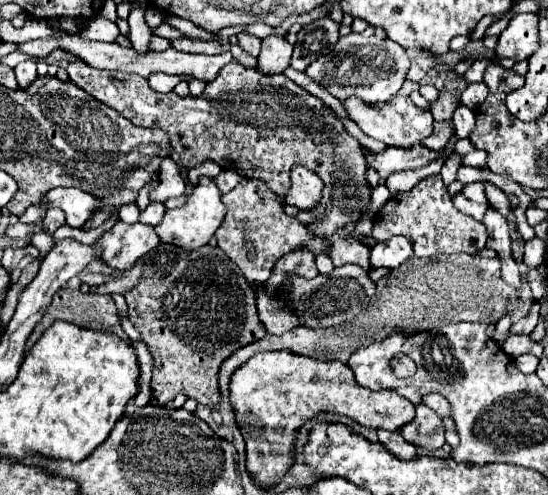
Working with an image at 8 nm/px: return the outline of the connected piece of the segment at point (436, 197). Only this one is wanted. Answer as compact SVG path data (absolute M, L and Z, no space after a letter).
M441 174L427 176L419 184L415 184L409 192L391 196L389 202L379 210L373 225L373 238L377 242L384 242L395 234L403 234L405 238L415 242L417 258L433 258L437 254L453 254L453 252L477 254L479 250L485 248L487 242L485 226L455 210L447 186L441 180Z

